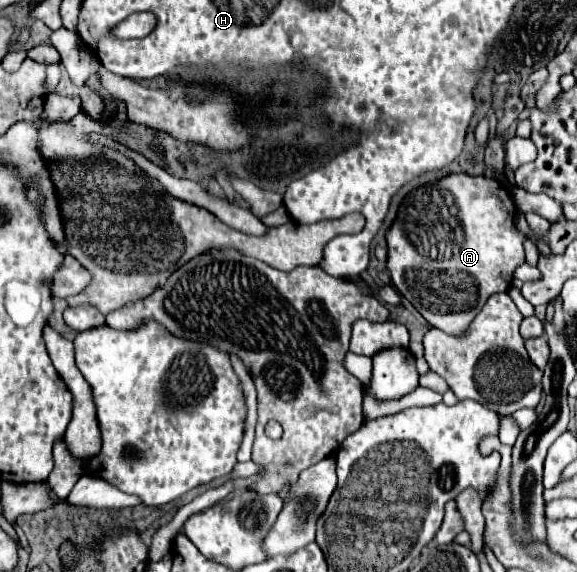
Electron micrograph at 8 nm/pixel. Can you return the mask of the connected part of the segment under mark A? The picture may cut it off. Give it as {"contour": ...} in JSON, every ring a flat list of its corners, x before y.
{"contour":[[453,172,447,174,445,178,441,178,439,182,431,182,425,186,419,186,417,190,413,190,411,194,407,194,399,206,397,218,393,220,391,228,387,230,387,272,391,276,391,282,395,284,395,288,401,292,401,296,405,296,417,310,419,314,435,328,451,334,451,336,463,336,471,324,471,320,481,312,481,308,485,306,485,302,489,300,489,296,493,296,495,292,503,292,509,288,511,280,513,280,513,270,525,262,525,252,523,252,523,240,525,236,515,228,515,204,513,198,509,196,509,192,493,178,485,178,485,176,469,176,463,172]]}

